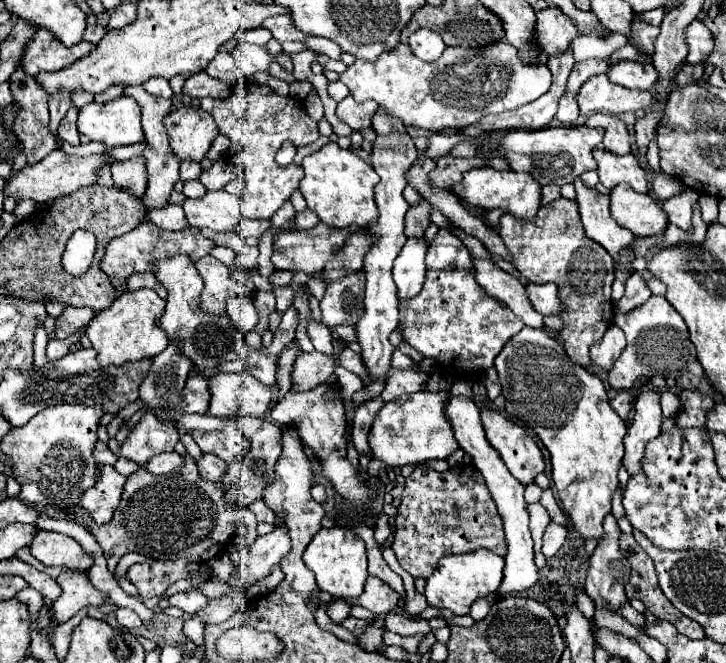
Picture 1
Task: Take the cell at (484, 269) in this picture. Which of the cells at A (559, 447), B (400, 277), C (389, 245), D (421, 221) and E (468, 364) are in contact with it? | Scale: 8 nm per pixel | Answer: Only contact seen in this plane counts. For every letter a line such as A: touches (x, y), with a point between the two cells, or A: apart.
A: touches (533, 327)
B: apart
C: apart
D: apart
E: touches (479, 284)

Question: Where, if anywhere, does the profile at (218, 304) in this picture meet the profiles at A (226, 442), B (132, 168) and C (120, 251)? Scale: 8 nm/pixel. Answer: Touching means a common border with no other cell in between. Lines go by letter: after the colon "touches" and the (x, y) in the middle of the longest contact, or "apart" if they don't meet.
A: apart
B: apart
C: touches (202, 256)

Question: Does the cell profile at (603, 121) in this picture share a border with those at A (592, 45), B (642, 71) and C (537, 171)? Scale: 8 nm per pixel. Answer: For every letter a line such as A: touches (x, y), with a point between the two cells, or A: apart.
A: apart
B: apart
C: touches (599, 128)

